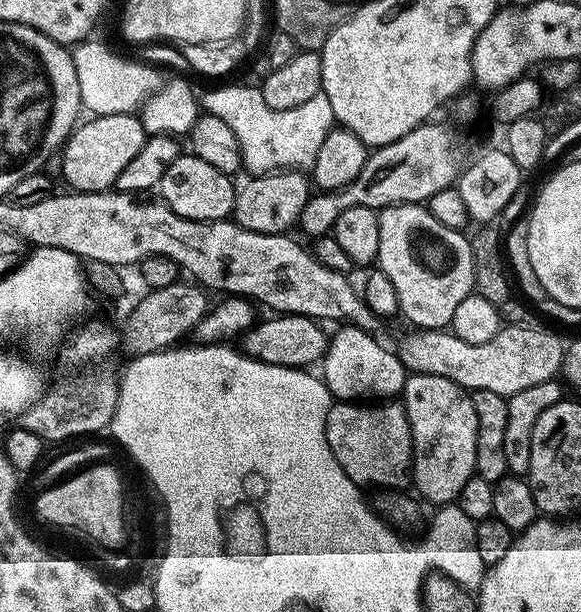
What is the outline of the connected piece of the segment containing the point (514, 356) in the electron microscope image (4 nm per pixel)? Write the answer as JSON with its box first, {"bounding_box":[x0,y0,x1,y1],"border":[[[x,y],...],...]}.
{"bounding_box":[395,324,565,396],"border":[[[505,324],[487,344],[467,344],[467,340],[459,340],[445,328],[417,328],[412,332],[395,350],[406,371],[443,376],[470,392],[486,390],[508,396],[523,392],[523,388],[535,388],[535,384],[552,382],[561,374],[561,361],[565,358],[563,342],[544,328],[532,330]]]}

